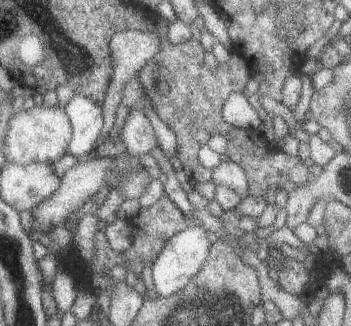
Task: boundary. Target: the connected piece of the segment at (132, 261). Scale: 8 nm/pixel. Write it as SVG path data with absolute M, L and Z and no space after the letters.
M164 193L155 204L147 208L140 208L137 214L128 217L126 221L132 228L132 234L131 242L123 252L113 252L105 240L104 231L96 231L93 235L93 254L91 254L89 262L79 262L79 266L83 266L83 268L105 268L104 276L107 276L113 266L119 265L125 270L130 270L133 275L140 276L141 270L145 266L153 264L153 260L157 258L157 254L163 248L165 241L186 227L184 215Z

